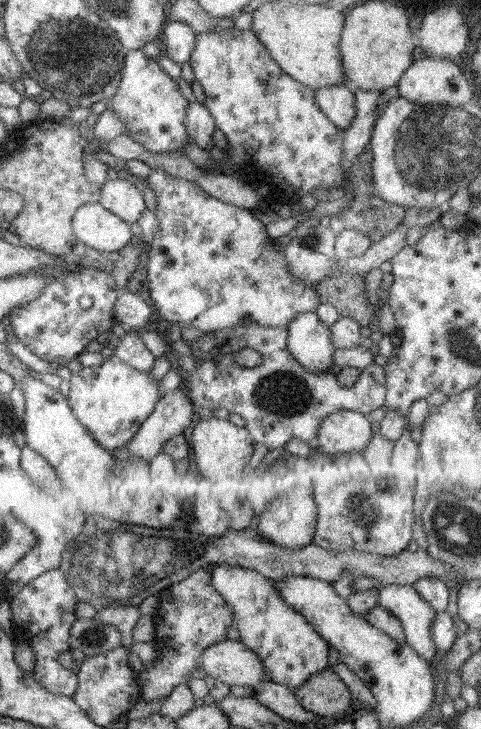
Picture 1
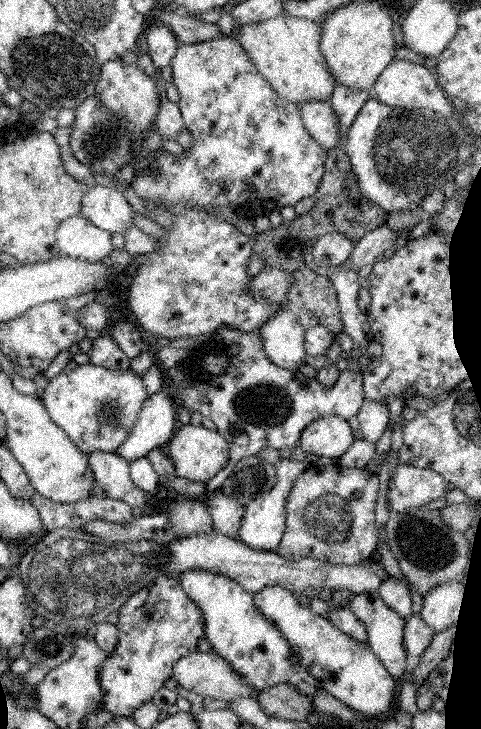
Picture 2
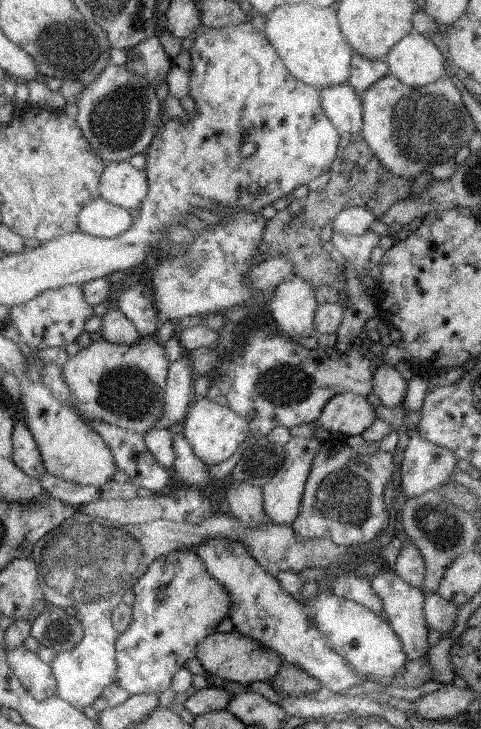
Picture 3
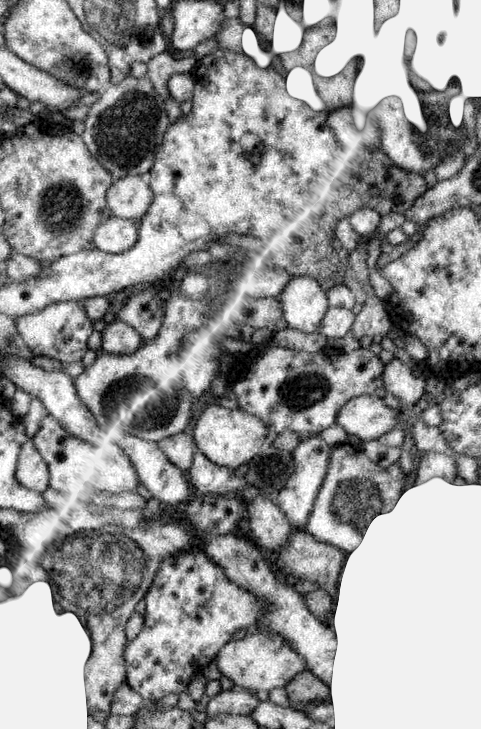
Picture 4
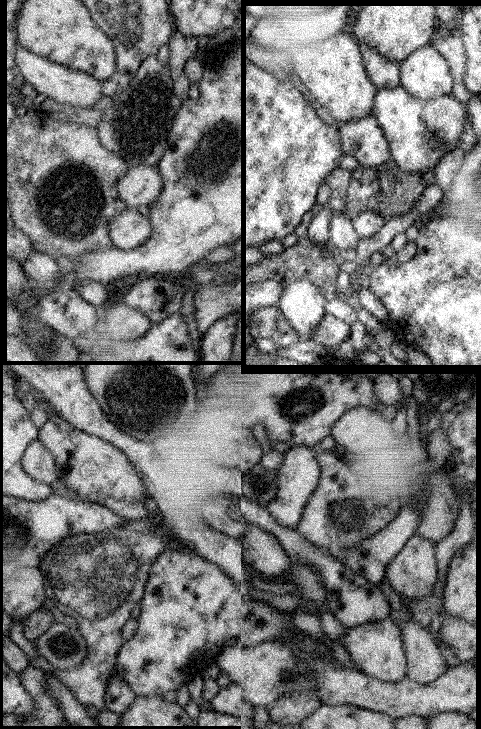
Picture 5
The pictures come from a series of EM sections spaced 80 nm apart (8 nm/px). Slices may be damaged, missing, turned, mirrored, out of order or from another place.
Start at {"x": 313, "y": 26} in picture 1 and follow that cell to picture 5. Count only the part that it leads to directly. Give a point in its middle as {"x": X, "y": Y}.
{"x": 333, "y": 69}

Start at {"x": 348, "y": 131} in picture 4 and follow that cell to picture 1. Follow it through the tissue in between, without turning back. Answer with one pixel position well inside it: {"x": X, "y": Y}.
{"x": 338, "y": 104}

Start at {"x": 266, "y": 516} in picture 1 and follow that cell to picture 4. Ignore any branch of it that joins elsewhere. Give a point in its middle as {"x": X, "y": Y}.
{"x": 296, "y": 499}

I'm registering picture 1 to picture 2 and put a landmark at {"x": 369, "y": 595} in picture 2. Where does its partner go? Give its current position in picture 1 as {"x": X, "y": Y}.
{"x": 403, "y": 587}

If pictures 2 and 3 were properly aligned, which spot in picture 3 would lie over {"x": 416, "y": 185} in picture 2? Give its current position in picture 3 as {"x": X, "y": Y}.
{"x": 431, "y": 162}

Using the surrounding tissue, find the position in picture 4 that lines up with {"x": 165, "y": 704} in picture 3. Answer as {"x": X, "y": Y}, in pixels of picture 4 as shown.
{"x": 180, "y": 710}

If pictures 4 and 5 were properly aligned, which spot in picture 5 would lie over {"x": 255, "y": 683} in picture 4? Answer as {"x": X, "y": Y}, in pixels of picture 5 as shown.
{"x": 247, "y": 697}

